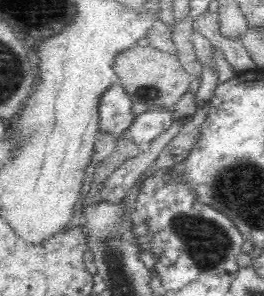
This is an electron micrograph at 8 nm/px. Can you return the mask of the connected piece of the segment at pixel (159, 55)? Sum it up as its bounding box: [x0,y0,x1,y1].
[114,45,193,108]

